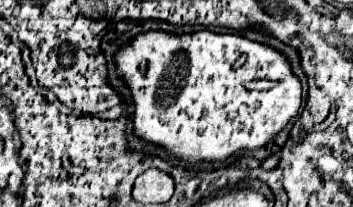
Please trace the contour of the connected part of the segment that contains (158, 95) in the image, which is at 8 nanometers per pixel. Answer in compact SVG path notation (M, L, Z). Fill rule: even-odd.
M149 29L119 45L113 63L117 77L123 79L135 105L133 135L191 165L223 163L231 155L265 147L293 117L297 117L303 101L301 81L293 73L287 55L271 45L249 41L241 35L223 35L207 29L175 35L161 29ZM261 79L267 79L269 85L249 85Z

